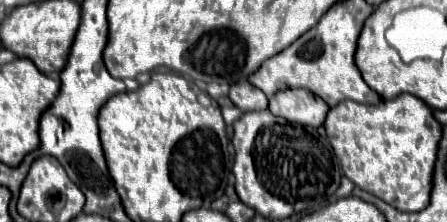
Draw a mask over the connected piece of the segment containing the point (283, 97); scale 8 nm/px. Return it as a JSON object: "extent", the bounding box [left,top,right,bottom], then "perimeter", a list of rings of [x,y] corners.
{"extent":[268,88,328,126],"perimeter":[[[286,88],[268,100],[268,110],[276,116],[306,126],[322,126],[328,104],[304,88]]]}

